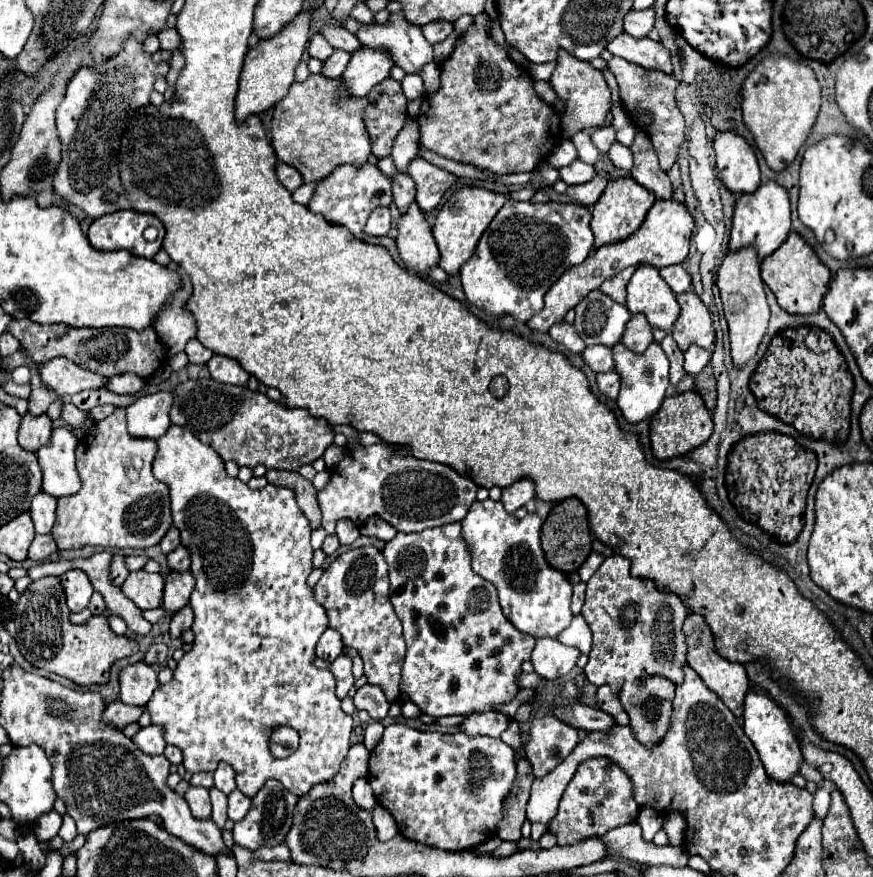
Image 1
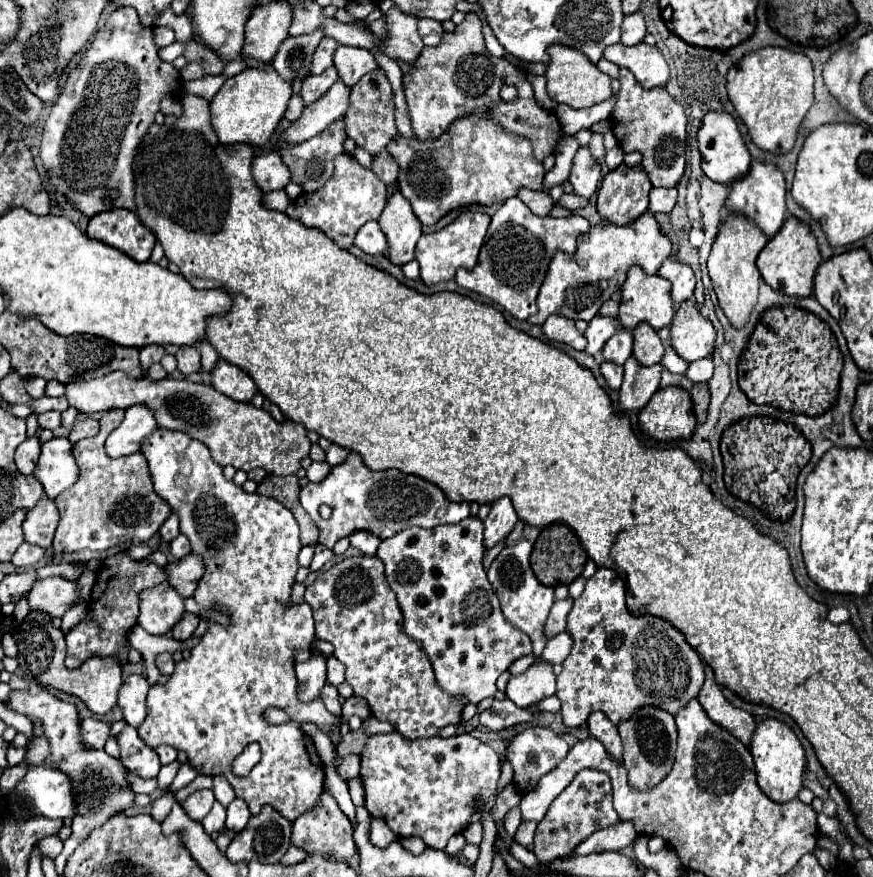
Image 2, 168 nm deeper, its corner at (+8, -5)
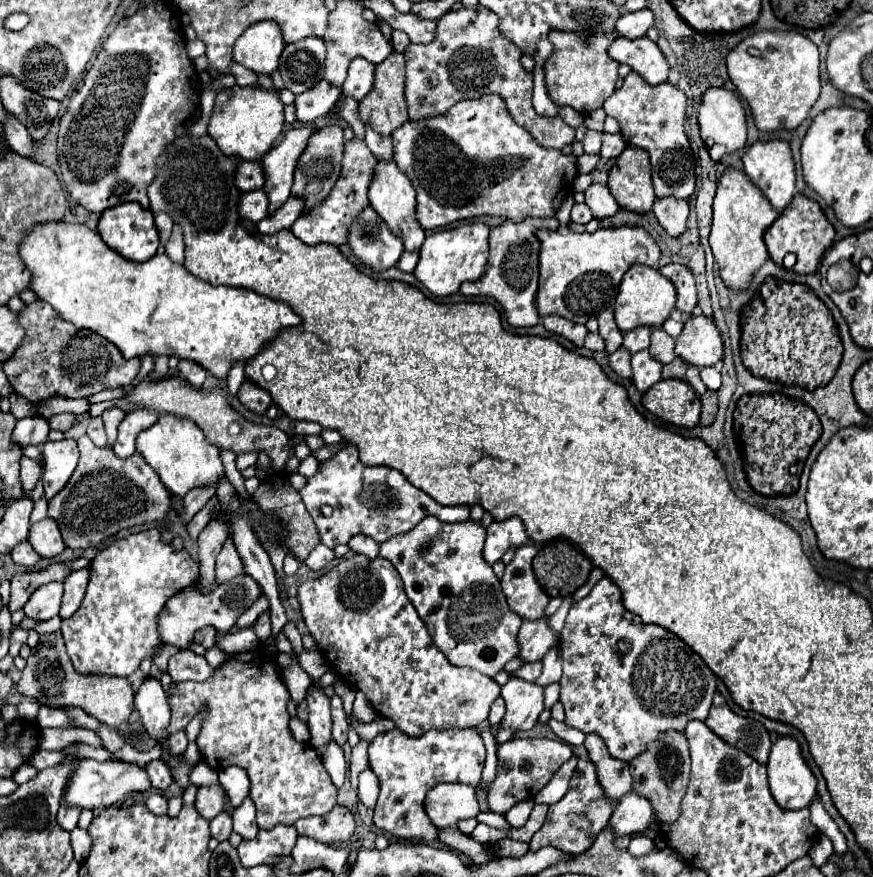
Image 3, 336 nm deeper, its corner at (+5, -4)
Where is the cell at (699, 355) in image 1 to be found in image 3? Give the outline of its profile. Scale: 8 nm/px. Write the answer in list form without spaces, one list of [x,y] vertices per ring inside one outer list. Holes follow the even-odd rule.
[[[703,366],[701,368],[701,378],[703,378],[703,382],[705,382],[705,386],[709,390],[719,390],[721,374],[719,374],[719,370],[715,366]]]

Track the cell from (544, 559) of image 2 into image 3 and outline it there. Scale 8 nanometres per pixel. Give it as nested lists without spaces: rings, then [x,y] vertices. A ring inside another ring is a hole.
[[[557,538],[541,546],[533,558],[533,570],[549,596],[569,596],[585,584],[593,564],[569,540]]]

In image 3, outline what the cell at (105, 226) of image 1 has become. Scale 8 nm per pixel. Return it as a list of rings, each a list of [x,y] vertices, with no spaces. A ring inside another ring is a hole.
[[[137,202],[119,204],[119,206],[105,210],[99,216],[97,232],[105,244],[109,244],[113,250],[117,250],[127,260],[133,260],[133,262],[145,262],[145,260],[153,258],[153,254],[157,252],[157,246],[159,246],[159,236],[157,236],[157,228],[153,222],[153,214],[145,208],[141,208]]]

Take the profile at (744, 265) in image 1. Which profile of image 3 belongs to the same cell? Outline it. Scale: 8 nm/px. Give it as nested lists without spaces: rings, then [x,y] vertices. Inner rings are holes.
[[[731,168],[723,174],[713,202],[713,226],[709,234],[709,244],[715,262],[719,264],[719,276],[729,290],[747,290],[755,270],[759,270],[759,266],[763,266],[769,258],[763,234],[777,220],[777,216],[777,210],[771,208],[769,200],[765,200],[759,188],[755,188],[755,184],[751,184],[743,172]]]

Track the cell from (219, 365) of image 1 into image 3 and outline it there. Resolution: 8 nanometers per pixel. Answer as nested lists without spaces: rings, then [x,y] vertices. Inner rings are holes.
[[[243,380],[239,392],[237,392],[237,398],[241,400],[241,404],[251,410],[251,412],[257,412],[257,414],[265,414],[265,410],[269,408],[271,404],[271,396],[267,390],[259,388],[257,384],[251,384],[249,380]]]

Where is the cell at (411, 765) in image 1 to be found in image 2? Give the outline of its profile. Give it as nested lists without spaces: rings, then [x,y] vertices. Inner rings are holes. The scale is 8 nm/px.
[[[396,731],[380,733],[368,737],[360,759],[370,817],[382,819],[398,837],[418,835],[438,851],[454,833],[466,829],[478,801],[488,801],[500,779],[500,757],[470,733],[414,741]]]

